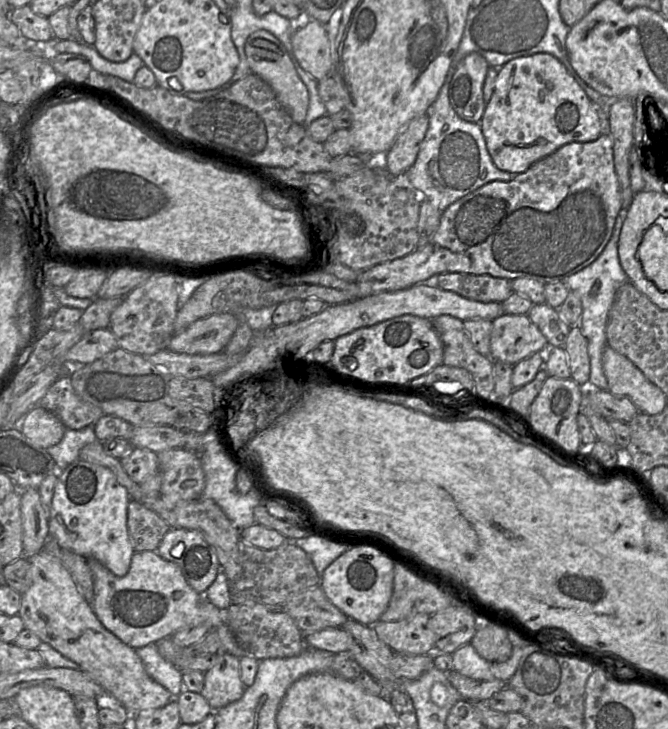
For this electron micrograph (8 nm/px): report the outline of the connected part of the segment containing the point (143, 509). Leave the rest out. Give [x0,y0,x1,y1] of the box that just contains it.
[127,499,171,552]

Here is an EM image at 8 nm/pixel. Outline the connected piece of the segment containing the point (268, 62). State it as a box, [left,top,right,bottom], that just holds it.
[245,30,309,124]

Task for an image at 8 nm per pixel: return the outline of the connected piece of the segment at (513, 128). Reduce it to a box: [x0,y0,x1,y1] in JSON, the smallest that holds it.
[479,53,602,174]

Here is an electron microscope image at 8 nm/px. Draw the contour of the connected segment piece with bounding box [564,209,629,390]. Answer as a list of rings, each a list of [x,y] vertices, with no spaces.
[[[621,209],[618,213],[612,235],[601,254],[588,266],[569,276],[564,282],[570,291],[579,296],[582,304],[580,330],[588,341],[588,355],[590,359],[589,386],[586,388],[608,390],[608,382],[602,364],[602,354],[607,346],[606,325],[608,312],[618,288],[629,281],[620,265],[618,256],[618,240],[626,217],[626,211]]]

